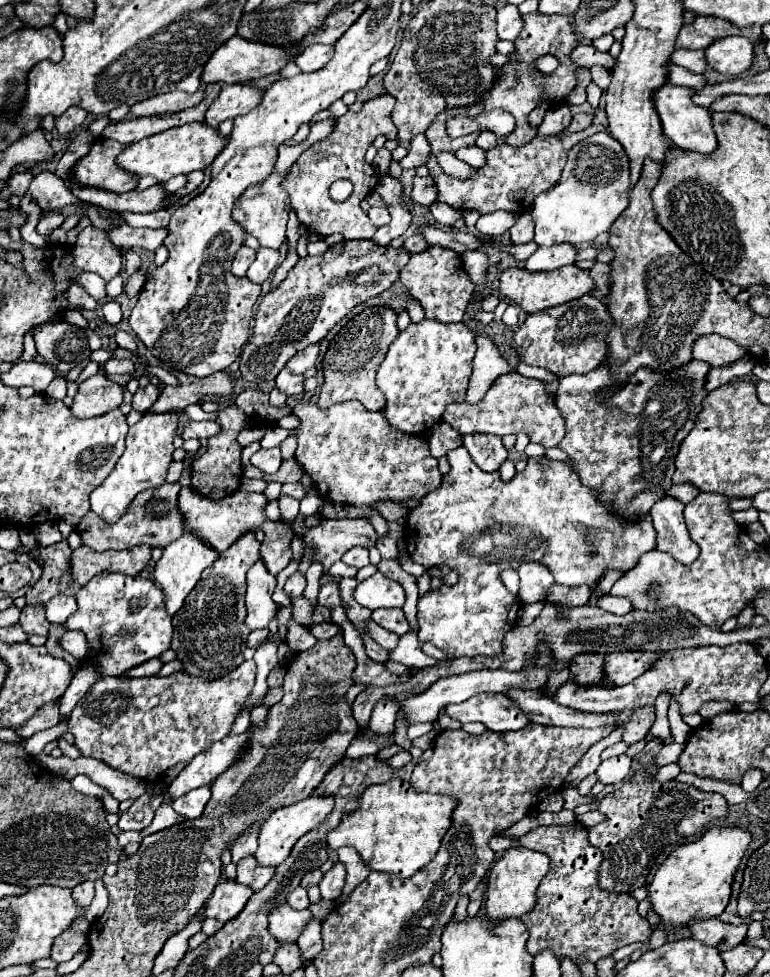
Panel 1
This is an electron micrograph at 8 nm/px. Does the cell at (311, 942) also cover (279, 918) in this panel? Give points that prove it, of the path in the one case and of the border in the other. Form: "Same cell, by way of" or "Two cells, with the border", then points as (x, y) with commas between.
Two cells, with the border (297, 943), (302, 931), (306, 929), (306, 925), (308, 925), (308, 923), (311, 923), (311, 920), (314, 918)

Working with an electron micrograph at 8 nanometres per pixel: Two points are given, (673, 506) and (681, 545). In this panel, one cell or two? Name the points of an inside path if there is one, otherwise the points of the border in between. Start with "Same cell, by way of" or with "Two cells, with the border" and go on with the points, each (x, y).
Same cell, by way of (671, 519)

